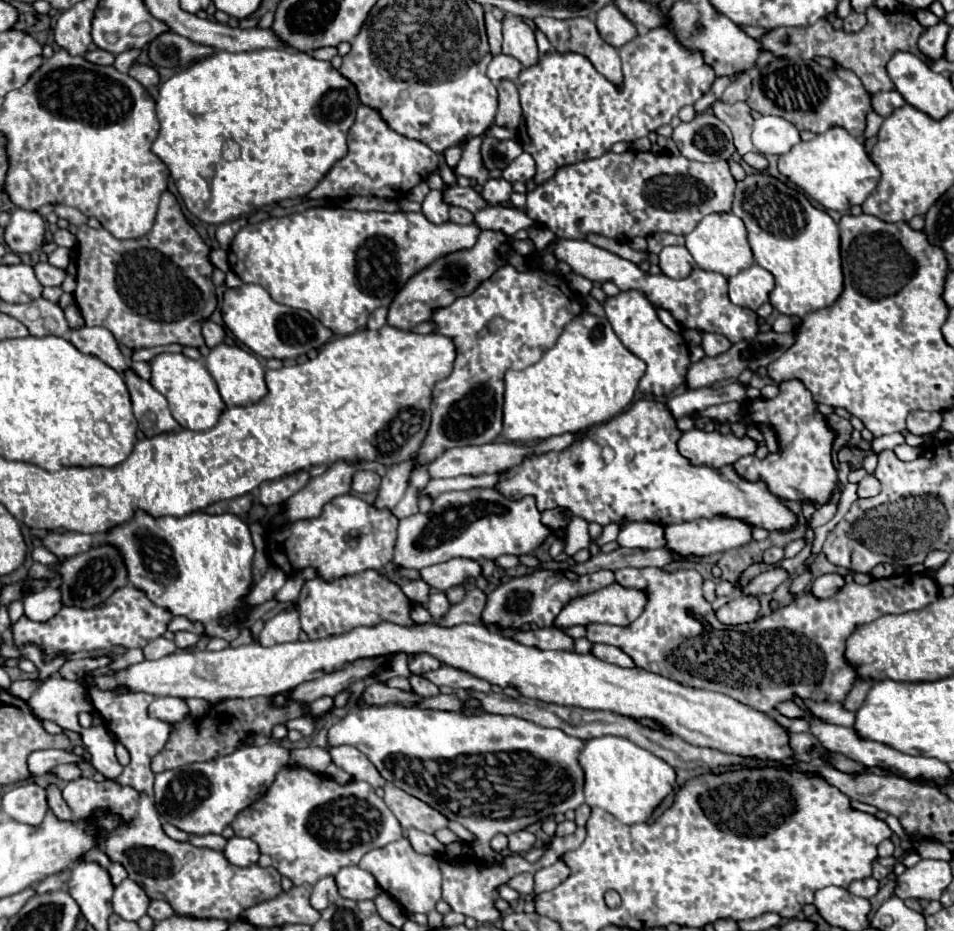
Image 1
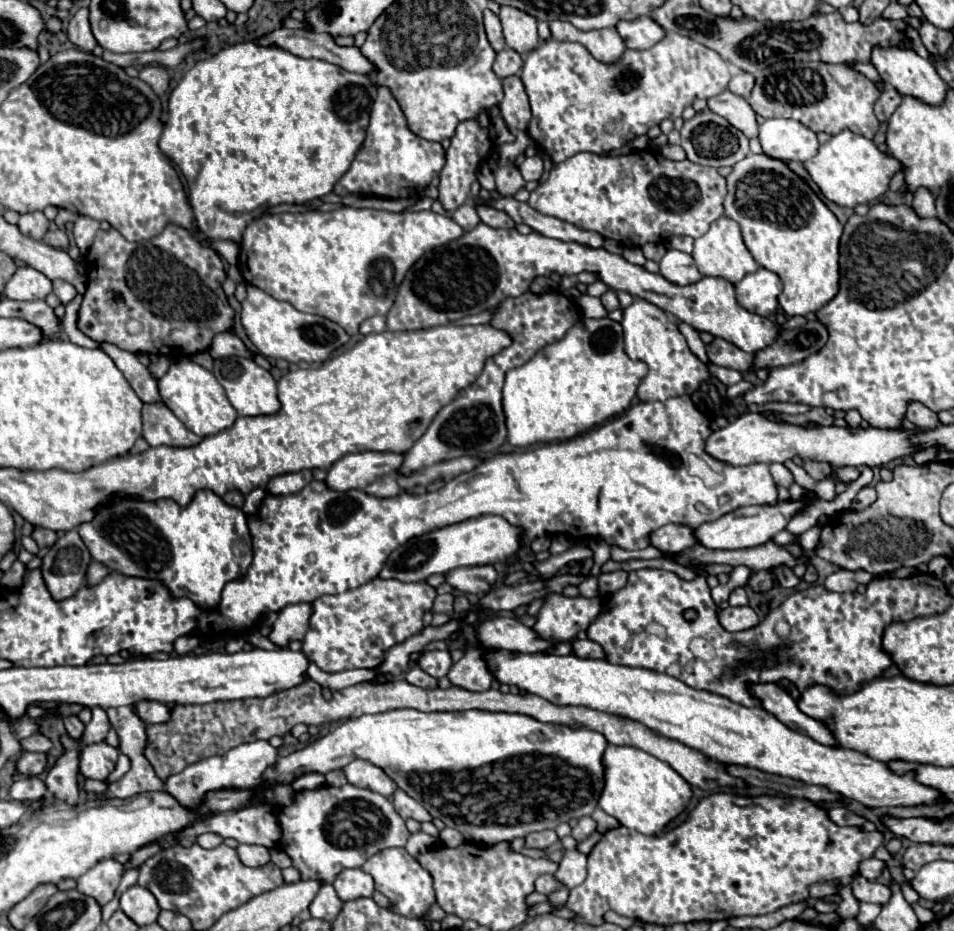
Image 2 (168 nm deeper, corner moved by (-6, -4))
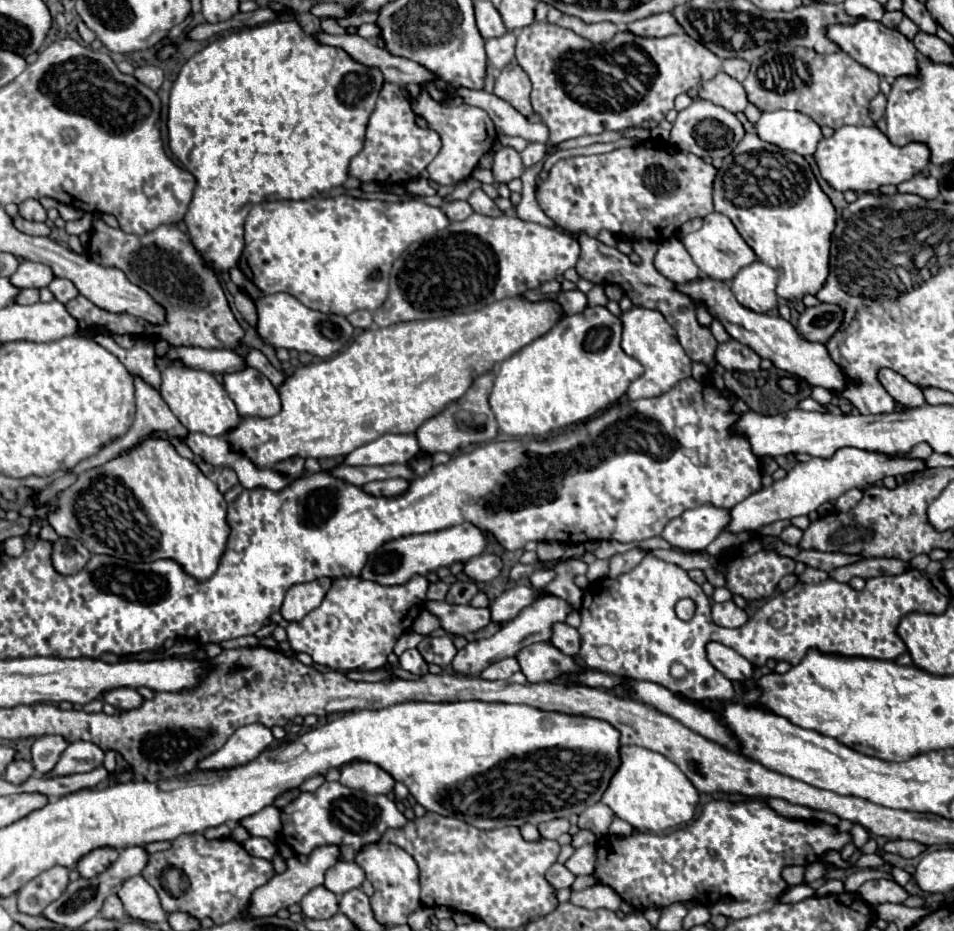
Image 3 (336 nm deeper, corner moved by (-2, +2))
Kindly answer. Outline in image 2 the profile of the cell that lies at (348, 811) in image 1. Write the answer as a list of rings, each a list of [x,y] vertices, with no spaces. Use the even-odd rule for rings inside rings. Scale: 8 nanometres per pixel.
[[[345,784],[341,788],[321,786],[317,790],[295,792],[293,804],[279,808],[277,822],[281,826],[279,846],[293,860],[293,868],[301,872],[301,880],[317,880],[323,884],[331,884],[335,876],[345,868],[361,868],[369,856],[385,848],[405,846],[409,838],[405,820],[395,812],[389,798],[365,788],[357,788],[353,784]]]

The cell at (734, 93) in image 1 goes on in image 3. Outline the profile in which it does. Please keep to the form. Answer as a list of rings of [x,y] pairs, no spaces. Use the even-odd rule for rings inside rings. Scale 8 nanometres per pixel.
[[[727,58],[723,60],[723,72],[727,72],[731,78],[743,82],[743,78],[747,76],[749,70],[749,62],[743,58]]]

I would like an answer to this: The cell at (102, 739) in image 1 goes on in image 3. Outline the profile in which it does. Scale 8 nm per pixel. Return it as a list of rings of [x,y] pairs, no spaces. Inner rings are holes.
[[[71,742],[59,762],[55,764],[55,768],[51,772],[47,772],[47,778],[55,778],[55,776],[69,776],[69,774],[79,774],[79,772],[91,772],[95,768],[99,768],[103,764],[103,750],[99,750],[99,746],[95,746],[93,742]]]

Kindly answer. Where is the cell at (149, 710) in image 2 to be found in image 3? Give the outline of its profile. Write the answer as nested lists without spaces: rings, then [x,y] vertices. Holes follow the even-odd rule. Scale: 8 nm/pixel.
[[[111,688],[107,692],[101,694],[103,702],[107,704],[113,704],[115,708],[121,708],[121,710],[133,710],[135,706],[139,706],[139,702],[143,702],[143,698],[133,690],[133,688]]]

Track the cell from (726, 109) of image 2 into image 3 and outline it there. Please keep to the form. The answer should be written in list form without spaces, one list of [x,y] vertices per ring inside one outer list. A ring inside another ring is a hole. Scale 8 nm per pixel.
[[[719,72],[711,80],[699,82],[697,84],[697,94],[699,94],[699,98],[711,100],[717,106],[723,106],[723,108],[731,110],[733,114],[743,112],[745,106],[747,106],[747,96],[745,96],[743,86],[735,78],[727,76],[725,72]]]

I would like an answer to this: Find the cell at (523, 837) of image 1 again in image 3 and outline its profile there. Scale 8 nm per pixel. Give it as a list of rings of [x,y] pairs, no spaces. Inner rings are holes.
[[[557,818],[557,820],[551,820],[551,822],[541,822],[539,824],[539,834],[543,838],[549,838],[549,840],[557,840],[567,830],[569,830],[569,820],[567,818]]]

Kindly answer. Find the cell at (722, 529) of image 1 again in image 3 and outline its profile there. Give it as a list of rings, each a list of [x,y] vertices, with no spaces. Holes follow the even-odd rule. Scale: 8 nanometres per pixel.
[[[845,446],[845,448],[839,448],[831,458],[811,458],[807,462],[797,462],[783,480],[777,480],[769,488],[761,488],[759,492],[739,502],[735,508],[731,508],[731,522],[727,530],[755,532],[761,526],[773,524],[777,520],[789,520],[801,514],[809,514],[825,502],[835,502],[839,494],[851,488],[863,490],[871,484],[881,482],[885,476],[905,476],[905,474],[917,474],[925,470],[929,470],[929,466],[923,458],[907,458],[901,454],[883,454],[883,452],[869,452],[869,450]]]

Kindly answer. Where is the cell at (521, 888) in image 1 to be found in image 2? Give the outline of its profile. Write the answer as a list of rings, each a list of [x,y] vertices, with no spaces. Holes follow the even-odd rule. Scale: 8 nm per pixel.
[[[543,874],[543,876],[539,876],[537,880],[535,880],[535,890],[537,892],[541,892],[541,894],[551,894],[553,890],[557,890],[561,884],[553,878],[553,876],[549,876],[549,874]]]

